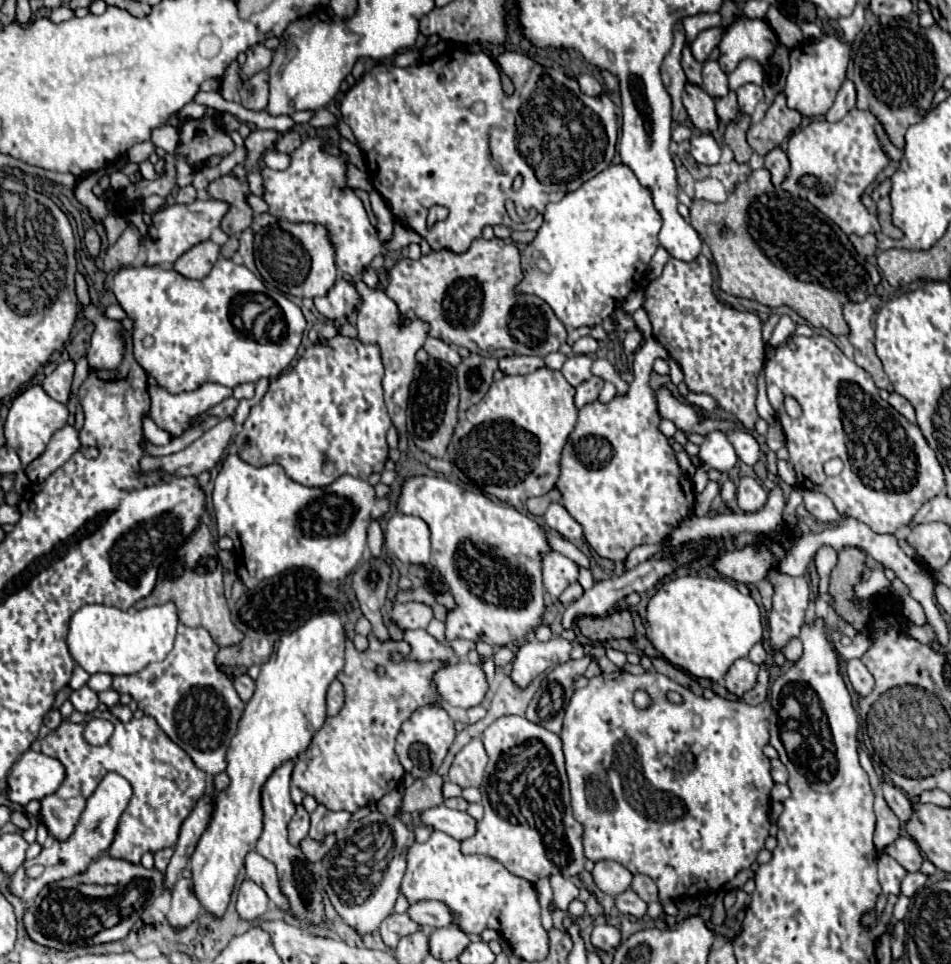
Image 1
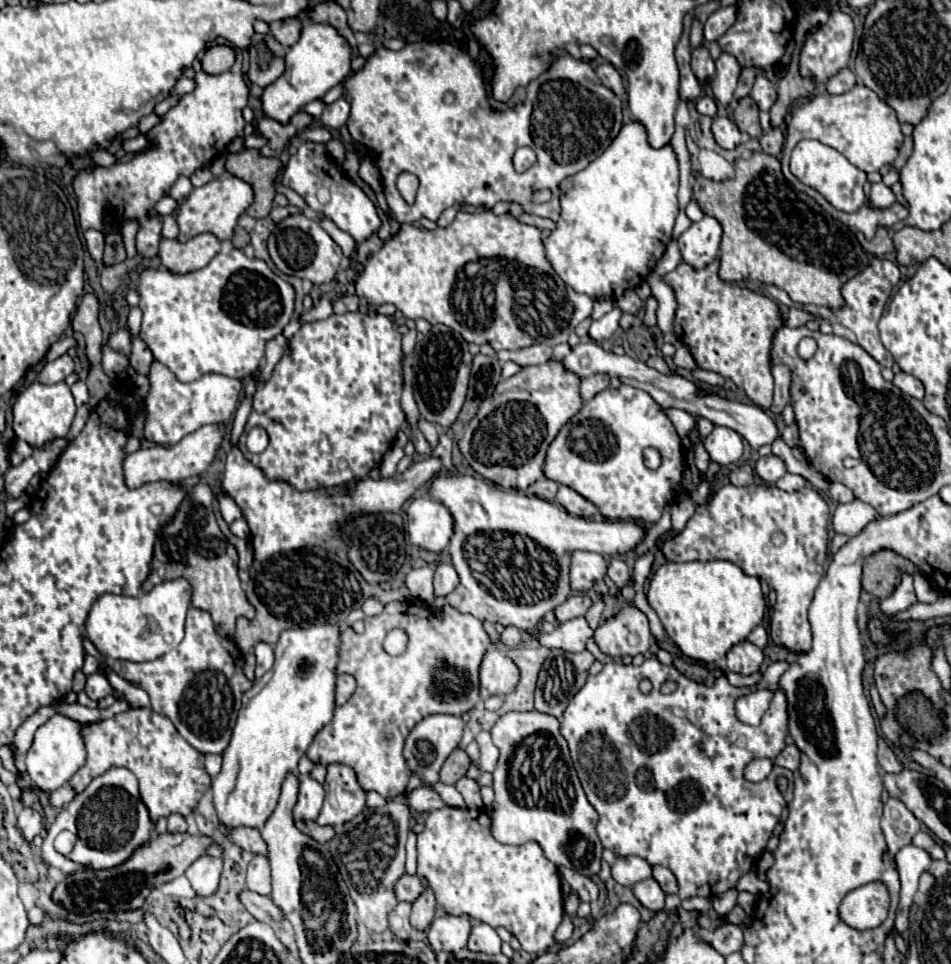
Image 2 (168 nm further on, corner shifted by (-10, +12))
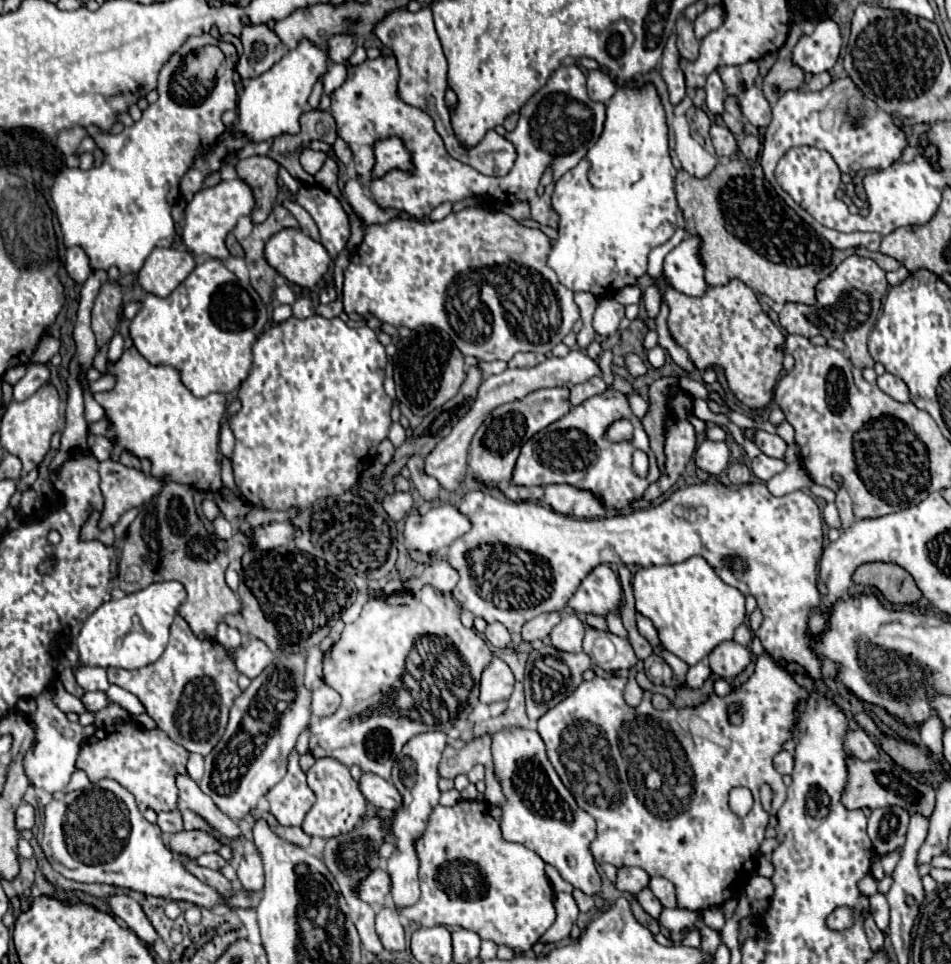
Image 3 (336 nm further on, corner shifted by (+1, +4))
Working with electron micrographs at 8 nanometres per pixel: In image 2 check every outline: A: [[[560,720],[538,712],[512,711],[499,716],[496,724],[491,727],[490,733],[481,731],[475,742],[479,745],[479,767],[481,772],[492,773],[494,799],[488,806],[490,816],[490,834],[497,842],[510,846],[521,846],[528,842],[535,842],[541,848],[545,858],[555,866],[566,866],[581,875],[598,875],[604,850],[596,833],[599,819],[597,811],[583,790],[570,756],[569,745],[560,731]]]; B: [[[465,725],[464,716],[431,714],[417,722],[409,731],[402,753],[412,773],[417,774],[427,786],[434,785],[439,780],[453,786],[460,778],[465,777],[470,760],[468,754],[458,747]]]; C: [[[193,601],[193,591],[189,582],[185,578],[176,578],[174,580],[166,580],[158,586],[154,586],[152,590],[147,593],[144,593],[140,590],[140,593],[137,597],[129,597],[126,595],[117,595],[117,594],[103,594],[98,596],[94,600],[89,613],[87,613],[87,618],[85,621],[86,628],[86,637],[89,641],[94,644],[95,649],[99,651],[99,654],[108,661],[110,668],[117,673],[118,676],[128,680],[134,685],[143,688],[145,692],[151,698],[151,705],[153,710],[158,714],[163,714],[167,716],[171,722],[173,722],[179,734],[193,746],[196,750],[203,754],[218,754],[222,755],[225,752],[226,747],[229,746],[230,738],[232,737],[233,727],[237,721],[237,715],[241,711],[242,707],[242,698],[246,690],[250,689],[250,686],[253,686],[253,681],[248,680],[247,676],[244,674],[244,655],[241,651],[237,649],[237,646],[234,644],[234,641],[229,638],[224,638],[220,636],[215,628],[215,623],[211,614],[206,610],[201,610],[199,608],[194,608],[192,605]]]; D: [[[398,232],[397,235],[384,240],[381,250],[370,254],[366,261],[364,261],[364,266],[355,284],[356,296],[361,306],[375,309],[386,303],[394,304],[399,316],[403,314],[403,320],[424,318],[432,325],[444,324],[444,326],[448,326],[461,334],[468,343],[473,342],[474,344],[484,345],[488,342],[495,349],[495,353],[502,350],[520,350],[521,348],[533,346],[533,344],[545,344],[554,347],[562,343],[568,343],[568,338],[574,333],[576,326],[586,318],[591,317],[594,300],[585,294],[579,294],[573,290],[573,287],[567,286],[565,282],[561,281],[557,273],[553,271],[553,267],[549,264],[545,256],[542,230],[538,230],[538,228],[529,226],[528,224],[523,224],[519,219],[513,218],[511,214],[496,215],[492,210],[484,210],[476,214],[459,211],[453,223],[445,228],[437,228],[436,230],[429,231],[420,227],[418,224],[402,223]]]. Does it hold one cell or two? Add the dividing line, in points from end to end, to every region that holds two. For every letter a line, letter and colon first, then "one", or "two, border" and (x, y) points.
A: two, border (490, 732), (491, 741), (498, 750), (498, 757), (493, 772)
B: two, border (458, 747), (441, 764), (438, 773), (440, 779)
C: two, border (191, 604), (185, 614), (183, 637), (165, 653), (146, 661), (113, 658), (107, 660)
D: one

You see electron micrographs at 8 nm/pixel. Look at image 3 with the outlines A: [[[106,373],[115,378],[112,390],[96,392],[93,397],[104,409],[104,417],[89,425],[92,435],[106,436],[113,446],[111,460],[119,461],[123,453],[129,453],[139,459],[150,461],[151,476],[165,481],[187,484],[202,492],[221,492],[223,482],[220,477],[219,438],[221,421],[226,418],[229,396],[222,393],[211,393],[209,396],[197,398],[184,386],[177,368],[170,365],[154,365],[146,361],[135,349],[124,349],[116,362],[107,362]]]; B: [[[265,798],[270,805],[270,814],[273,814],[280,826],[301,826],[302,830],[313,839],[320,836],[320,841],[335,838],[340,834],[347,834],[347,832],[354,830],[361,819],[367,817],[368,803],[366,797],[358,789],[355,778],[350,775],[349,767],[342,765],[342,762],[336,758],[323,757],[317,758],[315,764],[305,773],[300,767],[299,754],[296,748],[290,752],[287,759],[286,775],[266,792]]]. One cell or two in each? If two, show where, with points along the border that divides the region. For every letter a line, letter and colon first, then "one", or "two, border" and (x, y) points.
A: one
B: two, border (306, 773), (307, 785), (315, 799), (305, 813), (301, 825)

